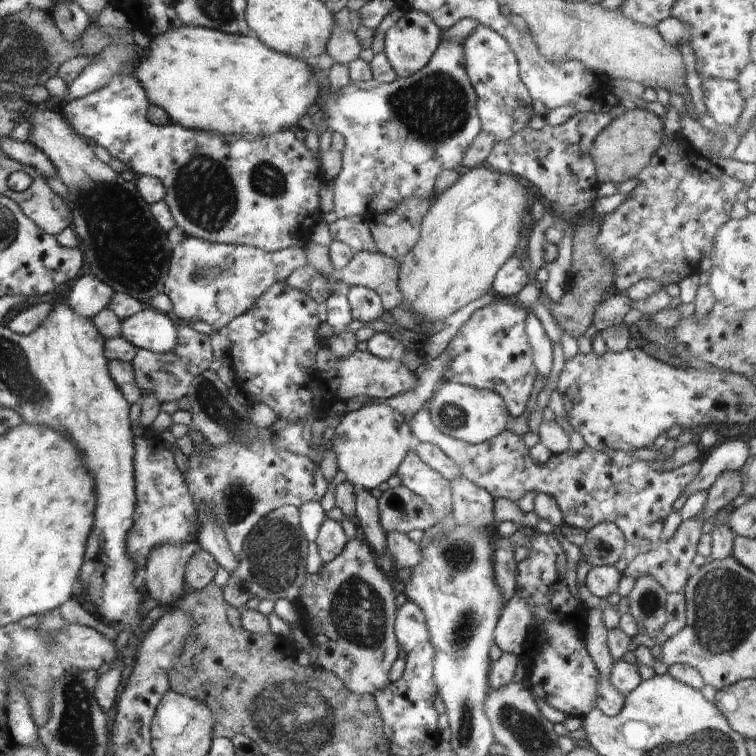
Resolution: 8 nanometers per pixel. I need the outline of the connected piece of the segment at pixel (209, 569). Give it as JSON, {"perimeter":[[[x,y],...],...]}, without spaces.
{"perimeter":[[[204,549],[198,550],[186,563],[185,584],[187,589],[202,590],[208,586],[213,582],[218,566],[218,561],[211,554]]]}

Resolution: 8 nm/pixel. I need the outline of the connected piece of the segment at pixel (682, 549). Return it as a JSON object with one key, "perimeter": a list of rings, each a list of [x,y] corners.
{"perimeter":[[[702,514],[683,520],[678,532],[672,540],[668,540],[664,546],[668,550],[664,566],[660,566],[666,572],[654,572],[652,578],[662,584],[667,594],[684,591],[686,580],[688,580],[688,566],[692,564],[692,558],[696,556],[697,544],[703,535],[705,518]]]}

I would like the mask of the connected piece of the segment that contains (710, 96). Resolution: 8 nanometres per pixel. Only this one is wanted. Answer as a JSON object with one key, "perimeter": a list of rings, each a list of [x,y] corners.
{"perimeter":[[[704,78],[702,92],[706,110],[719,128],[722,125],[731,127],[737,124],[745,105],[737,81]]]}

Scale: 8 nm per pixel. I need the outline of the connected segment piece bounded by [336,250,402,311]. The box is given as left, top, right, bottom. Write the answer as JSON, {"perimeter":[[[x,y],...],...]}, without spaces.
{"perimeter":[[[380,251],[353,253],[352,260],[336,276],[339,285],[362,286],[377,292],[386,311],[392,311],[402,302],[398,288],[399,264]]]}

